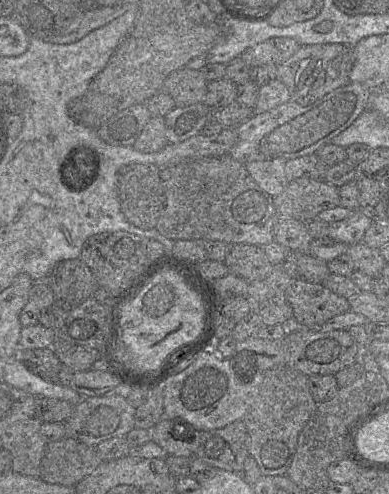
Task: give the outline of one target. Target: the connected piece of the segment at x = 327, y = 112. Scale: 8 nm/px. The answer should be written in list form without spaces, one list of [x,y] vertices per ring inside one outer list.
[[[348,82],[310,105],[290,100],[263,113],[255,113],[236,127],[237,141],[229,155],[247,163],[275,158],[293,159],[317,153],[369,108],[371,91],[360,82]]]

